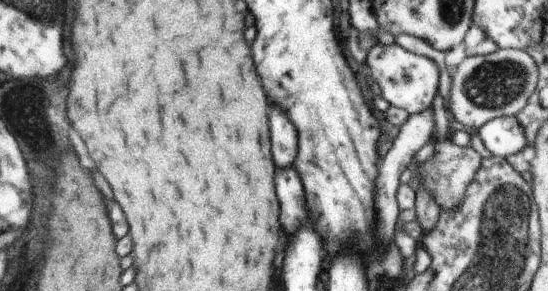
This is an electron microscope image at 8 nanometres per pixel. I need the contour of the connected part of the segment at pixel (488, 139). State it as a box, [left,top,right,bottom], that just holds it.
[477,117,525,158]

